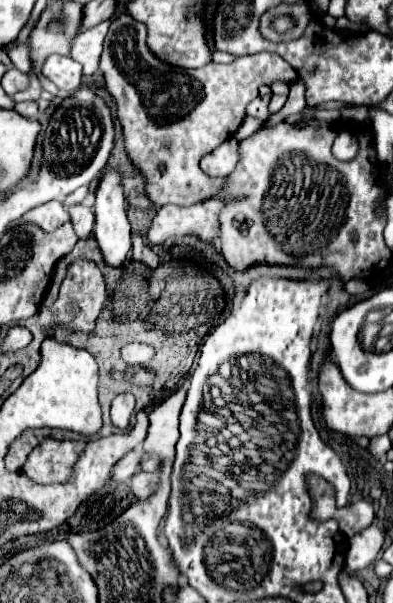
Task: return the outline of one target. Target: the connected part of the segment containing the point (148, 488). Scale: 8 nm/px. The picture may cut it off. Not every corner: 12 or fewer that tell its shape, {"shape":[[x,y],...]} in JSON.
{"shape":[[139,473],[131,491],[139,499],[151,497],[159,487],[157,473]]}

